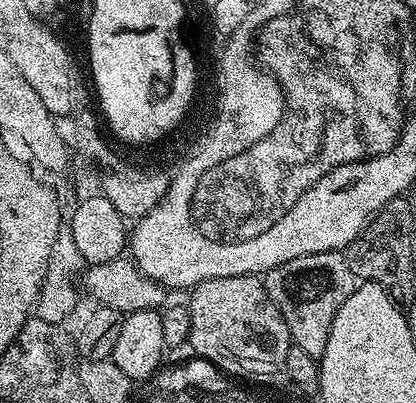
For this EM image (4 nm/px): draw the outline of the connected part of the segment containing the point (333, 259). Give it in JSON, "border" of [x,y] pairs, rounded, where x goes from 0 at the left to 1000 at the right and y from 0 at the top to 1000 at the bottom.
{"border":[[[813,620],[700,640],[700,650],[680,650],[635,677],[632,702],[651,749],[661,749],[671,779],[680,779],[680,799],[690,799],[697,846],[719,868],[767,888],[786,868],[786,839],[805,779],[815,779],[815,759],[844,739],[863,697],[844,680],[827,623]]]}

